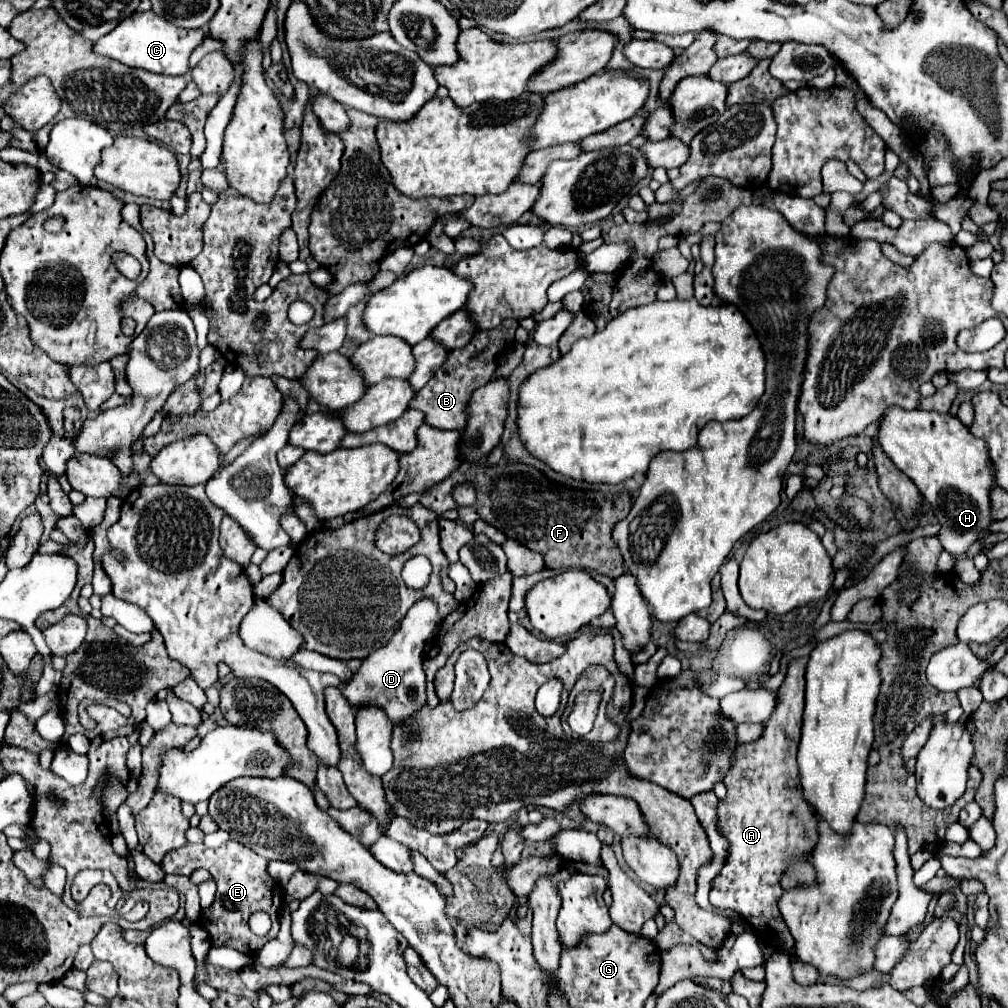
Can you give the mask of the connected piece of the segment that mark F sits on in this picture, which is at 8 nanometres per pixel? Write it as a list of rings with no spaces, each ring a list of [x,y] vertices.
[[[469,465],[463,477],[477,487],[477,503],[459,509],[459,519],[473,525],[477,519],[499,529],[507,539],[527,545],[531,551],[543,553],[547,569],[595,569],[607,577],[621,577],[625,573],[623,559],[611,539],[615,521],[621,521],[631,509],[629,493],[609,493],[571,489],[549,481],[539,469],[519,465]]]

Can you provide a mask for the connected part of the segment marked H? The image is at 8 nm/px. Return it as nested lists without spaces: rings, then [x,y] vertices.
[[[891,407],[881,417],[877,435],[887,457],[917,485],[941,525],[937,537],[953,557],[963,557],[975,541],[981,541],[993,519],[989,493],[995,485],[987,443],[971,435],[959,417],[937,411],[907,411]]]

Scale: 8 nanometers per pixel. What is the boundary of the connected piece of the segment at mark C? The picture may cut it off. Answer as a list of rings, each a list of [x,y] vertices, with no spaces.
[[[153,11],[133,13],[131,17],[123,19],[111,33],[95,41],[95,51],[103,53],[105,57],[117,59],[129,67],[139,67],[151,73],[163,75],[185,75],[189,71],[189,57],[205,39],[201,29],[181,29],[165,21],[163,17],[155,15]]]

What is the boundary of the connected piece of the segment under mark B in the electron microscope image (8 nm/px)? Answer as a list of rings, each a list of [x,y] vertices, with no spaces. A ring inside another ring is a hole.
[[[507,319],[503,321],[503,325],[495,329],[477,331],[475,337],[465,347],[453,349],[449,353],[445,365],[411,401],[413,409],[421,409],[425,413],[427,425],[433,425],[437,429],[463,429],[463,421],[467,421],[467,401],[471,399],[471,393],[493,379],[497,359],[507,349],[505,337],[513,337],[517,327],[519,323],[515,319]]]

